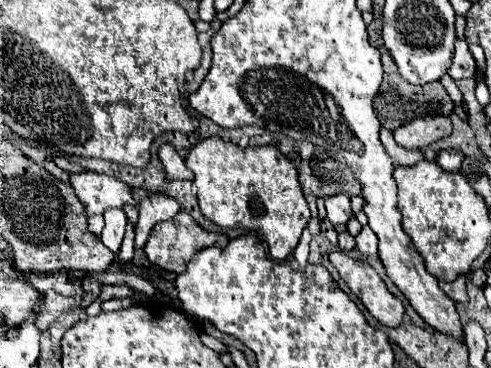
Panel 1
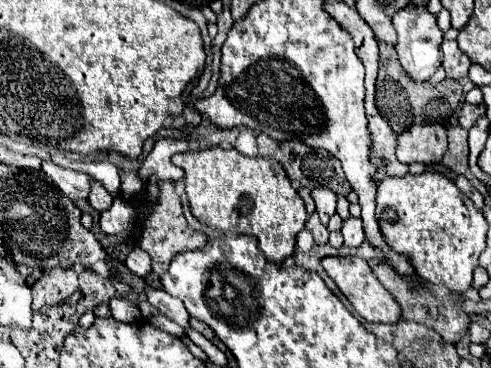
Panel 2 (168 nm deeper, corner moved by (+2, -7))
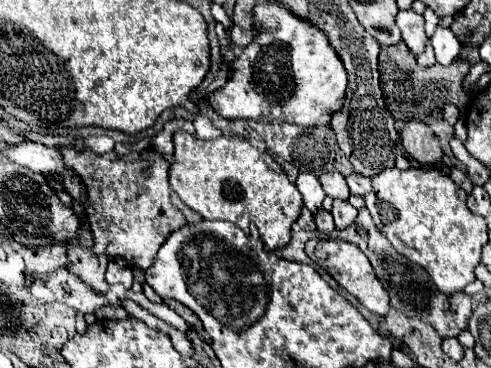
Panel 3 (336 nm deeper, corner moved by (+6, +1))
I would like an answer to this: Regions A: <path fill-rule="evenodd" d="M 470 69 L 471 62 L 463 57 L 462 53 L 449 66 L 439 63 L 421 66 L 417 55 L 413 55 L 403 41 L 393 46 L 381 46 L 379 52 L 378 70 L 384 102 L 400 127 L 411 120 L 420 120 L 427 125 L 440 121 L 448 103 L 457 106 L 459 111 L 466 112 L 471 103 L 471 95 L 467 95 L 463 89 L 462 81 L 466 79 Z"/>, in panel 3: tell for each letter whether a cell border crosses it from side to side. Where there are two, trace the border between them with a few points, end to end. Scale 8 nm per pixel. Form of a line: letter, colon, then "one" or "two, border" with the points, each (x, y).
A: one

